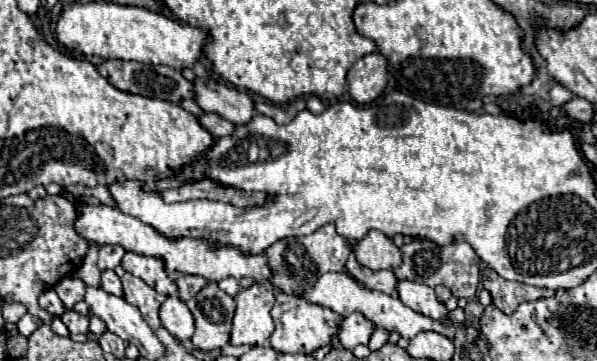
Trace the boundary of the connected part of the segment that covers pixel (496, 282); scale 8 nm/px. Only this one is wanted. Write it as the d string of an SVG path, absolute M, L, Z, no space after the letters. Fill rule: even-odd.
M485 268L481 272L481 282L489 290L489 294L493 298L493 304L505 314L513 314L521 302L555 296L555 290L535 288L535 286L503 280L493 268Z

